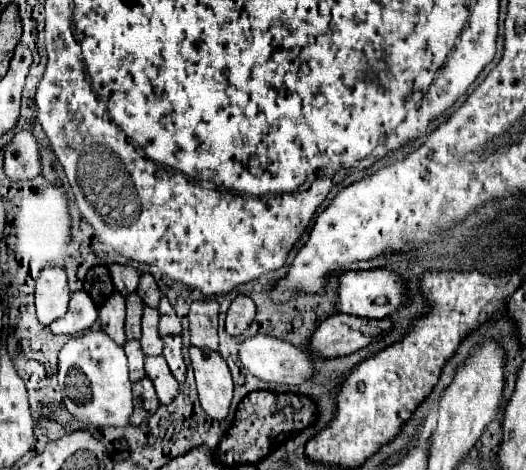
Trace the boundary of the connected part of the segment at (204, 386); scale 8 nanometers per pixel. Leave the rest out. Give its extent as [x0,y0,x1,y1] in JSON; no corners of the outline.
[190,346,232,420]

